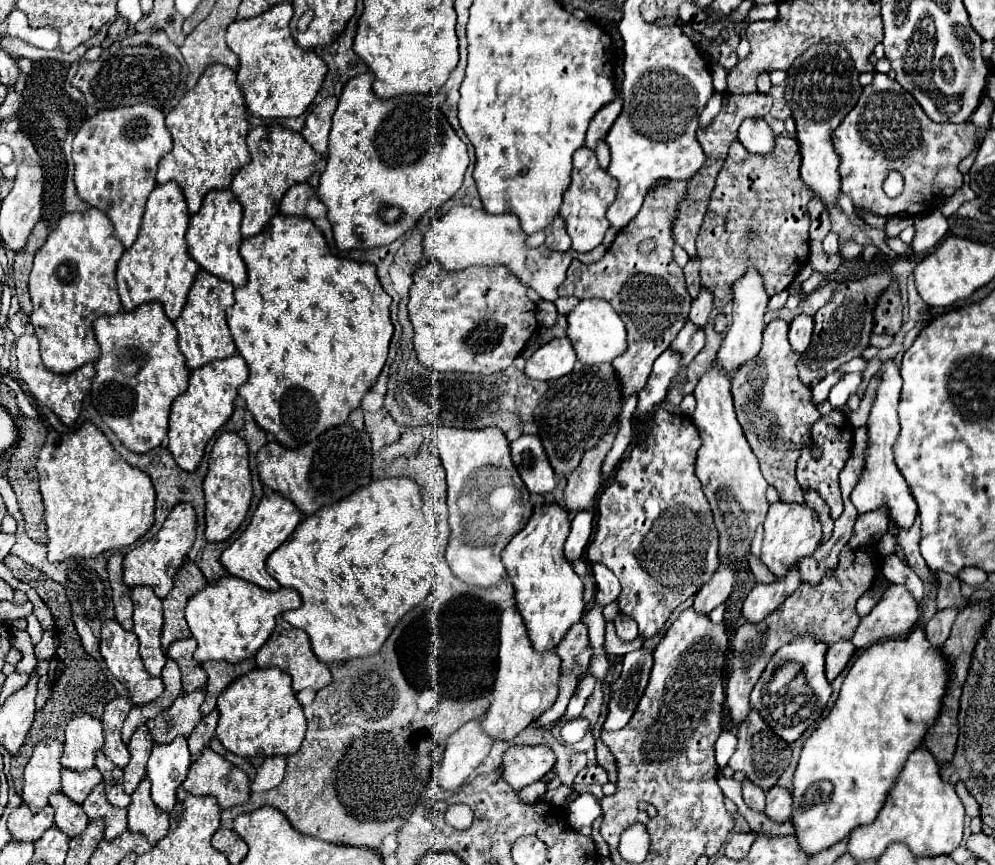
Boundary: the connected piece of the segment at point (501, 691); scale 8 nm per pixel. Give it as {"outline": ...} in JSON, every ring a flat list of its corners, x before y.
{"outline":[[517,607,505,609,501,613,499,625,499,667,493,685,493,701,485,715,483,729,495,739,511,741,519,731,531,725,543,711,547,711,555,703,559,695,559,663,561,659,555,651,535,651]]}

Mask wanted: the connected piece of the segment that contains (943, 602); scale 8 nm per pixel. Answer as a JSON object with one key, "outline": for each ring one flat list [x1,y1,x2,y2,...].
{"outline":[[937,571,935,573,937,581,939,581,939,591,937,591,937,609,945,609,945,607,957,607,957,605,967,605,967,601,963,599,961,591,959,591,959,579,955,575,947,575]]}

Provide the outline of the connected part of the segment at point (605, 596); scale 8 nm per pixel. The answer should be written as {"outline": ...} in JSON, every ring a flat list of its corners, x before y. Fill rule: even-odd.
{"outline":[[595,563,593,565,593,575,595,575,595,583,597,583,597,601,599,605,607,605,611,601,615,601,619,597,619,579,615,577,615,573,611,569,607,569,607,565,603,563]]}

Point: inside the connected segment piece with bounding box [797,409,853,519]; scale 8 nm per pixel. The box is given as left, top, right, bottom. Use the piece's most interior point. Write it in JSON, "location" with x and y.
{"location":[832,436]}

